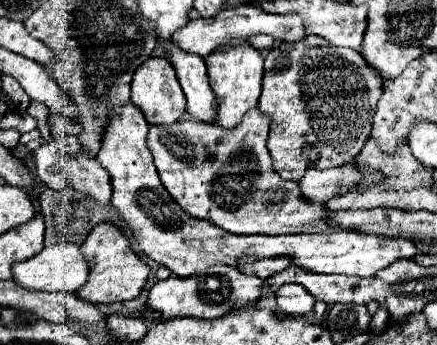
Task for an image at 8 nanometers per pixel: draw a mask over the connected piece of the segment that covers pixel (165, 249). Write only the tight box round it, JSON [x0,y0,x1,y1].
[96,101,418,277]

